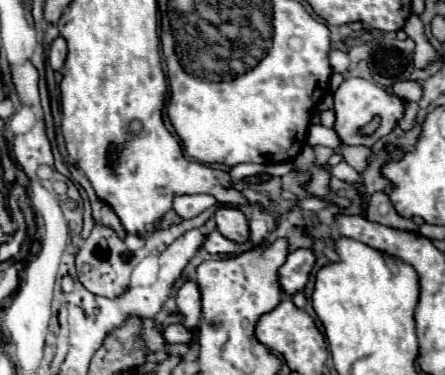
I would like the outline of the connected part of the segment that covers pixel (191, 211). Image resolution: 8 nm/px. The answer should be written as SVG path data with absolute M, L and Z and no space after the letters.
M181 195L173 201L173 209L181 219L193 219L213 205L217 205L217 201L211 195Z

